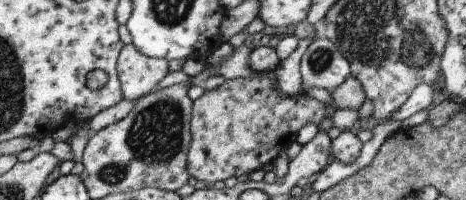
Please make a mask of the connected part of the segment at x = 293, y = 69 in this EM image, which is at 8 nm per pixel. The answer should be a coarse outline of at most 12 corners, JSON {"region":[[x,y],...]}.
{"region":[[299,38],[295,49],[274,69],[287,95],[301,90],[299,62],[310,41]]}

